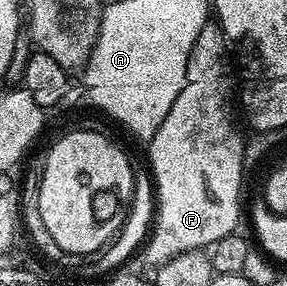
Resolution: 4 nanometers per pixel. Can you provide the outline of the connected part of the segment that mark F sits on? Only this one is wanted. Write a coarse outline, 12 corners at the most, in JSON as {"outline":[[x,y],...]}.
{"outline":[[221,27],[148,140],[146,259],[235,234],[244,135]]}

